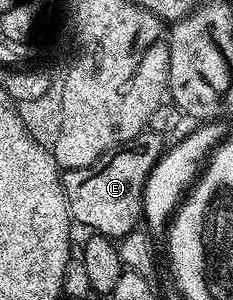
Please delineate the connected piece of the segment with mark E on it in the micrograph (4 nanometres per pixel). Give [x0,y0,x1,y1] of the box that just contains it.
[61,132,164,239]

